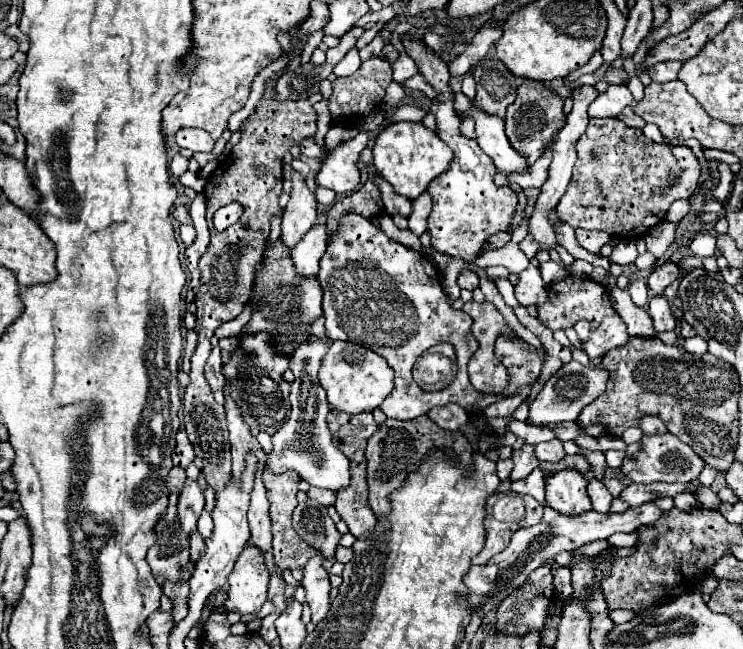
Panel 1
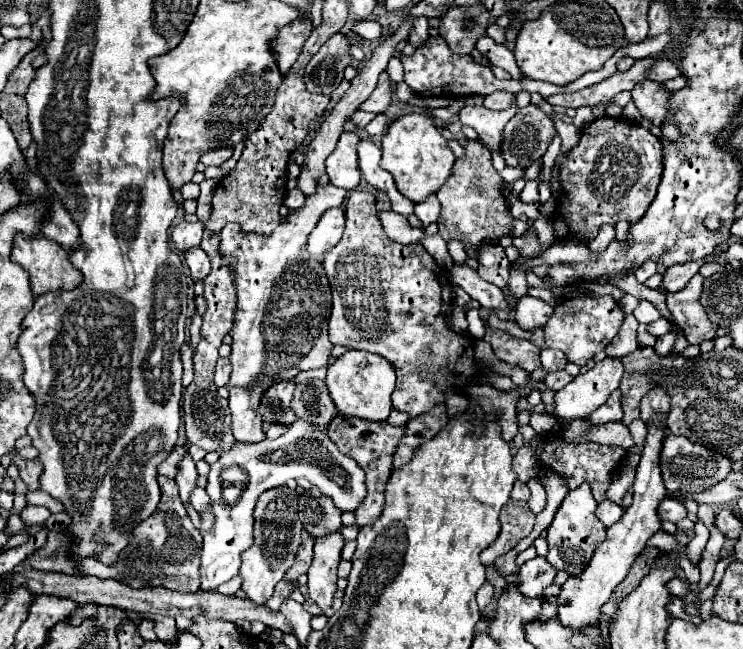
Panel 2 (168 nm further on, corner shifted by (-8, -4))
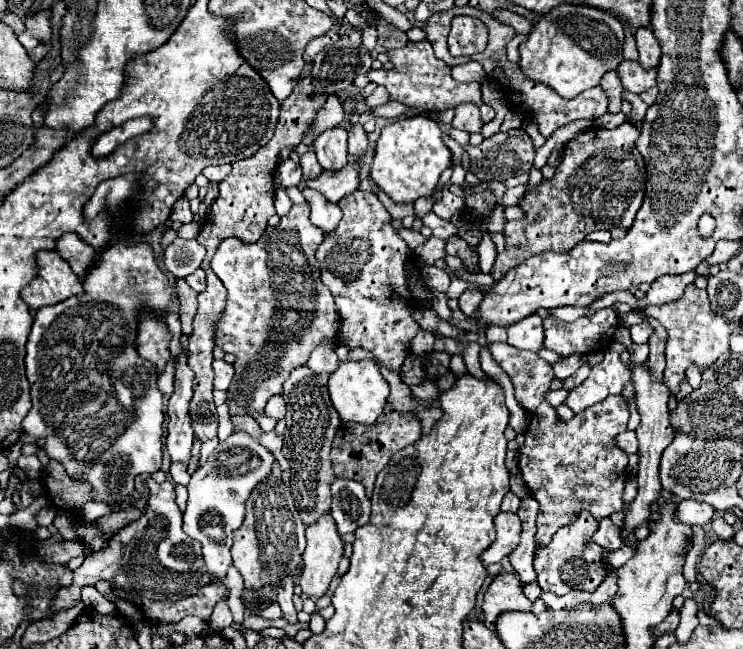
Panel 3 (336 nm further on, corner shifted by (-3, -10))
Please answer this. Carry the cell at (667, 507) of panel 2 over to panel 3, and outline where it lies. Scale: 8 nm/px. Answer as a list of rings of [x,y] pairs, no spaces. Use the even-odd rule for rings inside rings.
[[[680,500],[676,510],[676,518],[684,524],[708,526],[714,516],[716,516],[716,510],[710,504],[696,502],[696,500]]]

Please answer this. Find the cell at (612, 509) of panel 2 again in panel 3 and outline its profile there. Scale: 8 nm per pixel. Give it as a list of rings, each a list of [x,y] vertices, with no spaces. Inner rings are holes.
[[[604,518],[598,524],[598,530],[594,534],[594,542],[600,544],[604,550],[618,550],[624,544],[620,534],[618,534],[618,526],[614,526],[610,518]]]

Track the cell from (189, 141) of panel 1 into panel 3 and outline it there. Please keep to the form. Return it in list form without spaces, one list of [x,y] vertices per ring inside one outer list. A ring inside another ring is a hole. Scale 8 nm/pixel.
[[[222,164],[222,166],[208,166],[202,172],[210,182],[222,182],[228,174],[230,174],[230,164]]]

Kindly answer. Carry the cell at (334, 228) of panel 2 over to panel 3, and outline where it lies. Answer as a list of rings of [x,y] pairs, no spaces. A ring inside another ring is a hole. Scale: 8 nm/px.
[[[304,188],[302,190],[308,206],[310,206],[310,222],[316,224],[318,228],[322,228],[324,232],[334,230],[334,226],[338,226],[338,222],[342,220],[342,210],[338,208],[338,204],[328,202],[318,190],[310,190]]]

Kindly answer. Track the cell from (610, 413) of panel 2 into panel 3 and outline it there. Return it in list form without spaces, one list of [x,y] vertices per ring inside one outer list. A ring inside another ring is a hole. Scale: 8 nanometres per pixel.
[[[506,342],[490,344],[494,360],[510,376],[514,384],[514,396],[518,404],[530,414],[526,440],[520,446],[518,468],[530,490],[530,496],[538,500],[538,532],[536,550],[546,546],[558,528],[572,524],[582,510],[588,510],[596,520],[608,518],[614,512],[626,512],[628,506],[622,500],[626,484],[628,454],[616,446],[616,436],[626,432],[628,404],[622,396],[610,396],[604,402],[575,414],[570,422],[558,418],[556,410],[544,400],[550,390],[550,364],[533,352],[518,350]]]

